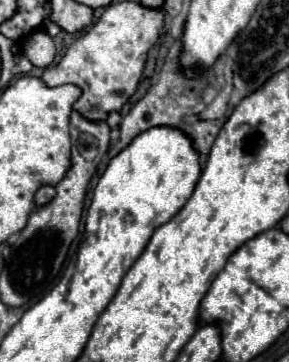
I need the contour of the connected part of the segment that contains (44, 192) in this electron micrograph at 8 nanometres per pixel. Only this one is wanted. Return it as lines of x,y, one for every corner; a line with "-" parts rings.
42,186
42,188
36,192
36,206
40,208
40,206
48,204
48,202
54,198
54,194
56,194
56,190
54,190
52,186

